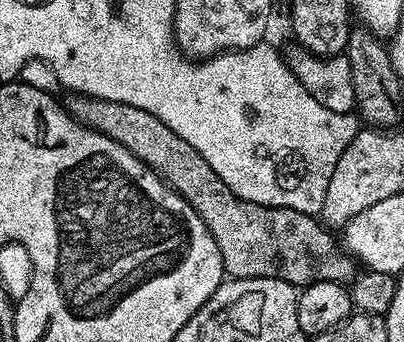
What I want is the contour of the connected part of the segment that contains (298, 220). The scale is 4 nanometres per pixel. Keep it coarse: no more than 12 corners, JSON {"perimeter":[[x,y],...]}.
{"perimeter":[[121,98],[64,107],[120,142],[208,226],[235,280],[346,286],[311,213],[240,198],[176,130]]}

